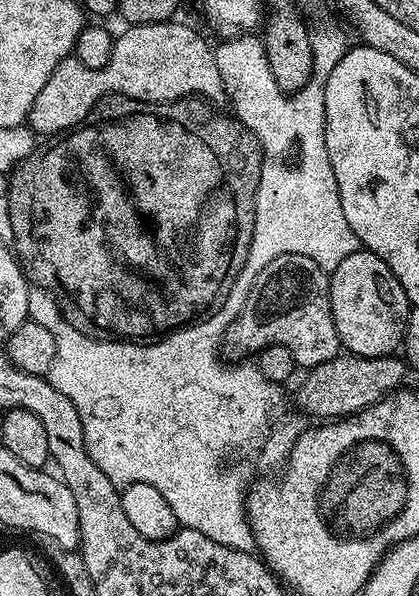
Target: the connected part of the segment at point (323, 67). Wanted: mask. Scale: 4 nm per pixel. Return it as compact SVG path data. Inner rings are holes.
M319 27L311 31L311 44L315 50L311 80L300 91L291 94L277 85L273 69L269 67L267 51L263 48L263 40L258 34L248 33L224 39L218 44L220 47L214 48L223 90L229 99L231 95L230 110L239 124L257 137L266 156L255 194L255 224L245 265L233 281L233 289L229 289L229 297L223 302L221 310L208 319L180 327L178 331L154 341L94 339L73 329L73 325L65 321L52 292L46 289L29 290L27 313L30 322L45 325L45 329L53 333L53 341L57 345L53 365L47 370L45 378L53 385L53 389L65 393L65 397L77 405L77 413L81 413L81 425L85 431L87 452L97 469L101 469L101 473L105 473L105 477L109 477L109 481L113 481L120 489L134 483L153 485L153 489L157 489L157 493L169 501L169 509L173 509L180 528L188 527L197 533L205 533L209 541L217 541L217 545L225 545L234 551L251 551L255 547L246 504L247 492L256 478L255 470L258 467L282 468L291 458L293 445L303 434L305 424L302 418L273 420L271 451L263 451L262 439L267 431L267 422L274 417L283 399L279 392L282 391L280 384L270 383L254 362L222 363L219 351L221 355L223 335L227 326L241 313L253 289L253 281L257 281L261 269L265 269L269 261L282 255L300 255L317 261L320 269L330 273L337 269L337 265L341 265L341 261L345 261L345 257L349 257L349 253L361 247L353 229L349 229L349 221L345 221L341 197L337 193L337 177L333 177L333 165L329 165L329 149L325 149L325 84L337 61L341 61L349 49L349 42L335 27ZM294 147L296 159L295 163L290 163L287 158Z

